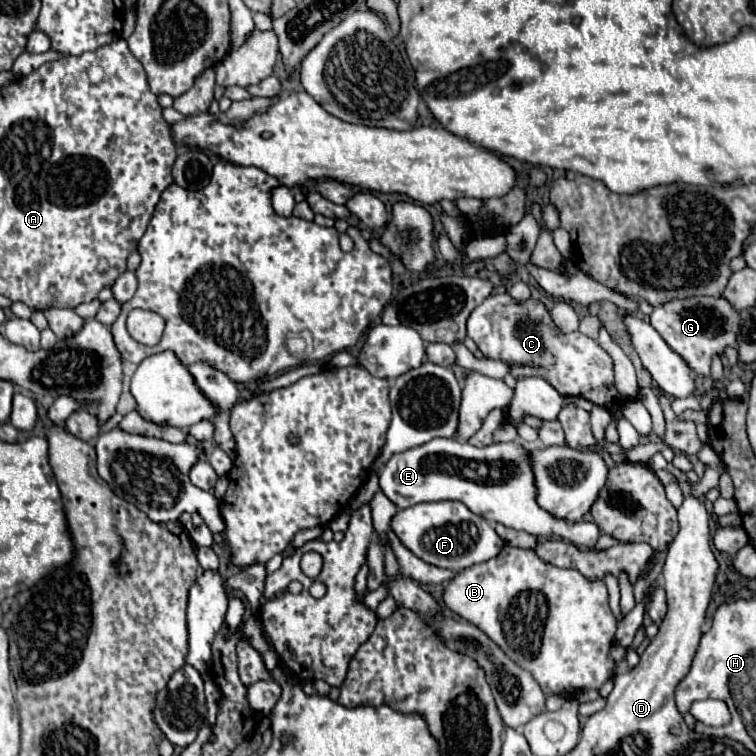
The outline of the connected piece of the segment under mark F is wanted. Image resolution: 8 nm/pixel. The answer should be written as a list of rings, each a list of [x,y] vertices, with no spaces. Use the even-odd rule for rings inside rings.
[[[450,500],[424,502],[418,506],[410,506],[406,510],[398,510],[392,522],[392,530],[402,540],[402,544],[408,550],[412,550],[418,558],[432,566],[454,572],[496,558],[504,546],[502,538],[494,532],[494,528],[490,528],[490,524],[484,518],[472,514],[460,502]]]

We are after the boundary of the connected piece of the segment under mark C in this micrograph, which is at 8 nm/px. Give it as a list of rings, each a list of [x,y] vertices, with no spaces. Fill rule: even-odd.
[[[494,294],[476,306],[468,318],[468,336],[476,342],[484,358],[500,360],[510,368],[510,376],[544,378],[564,398],[582,396],[610,412],[624,408],[628,398],[614,386],[614,360],[598,340],[580,330],[560,334],[548,308],[540,300],[518,302],[510,294]]]

